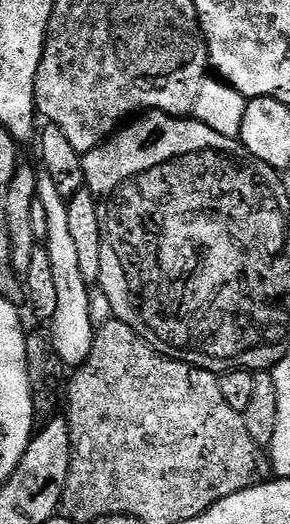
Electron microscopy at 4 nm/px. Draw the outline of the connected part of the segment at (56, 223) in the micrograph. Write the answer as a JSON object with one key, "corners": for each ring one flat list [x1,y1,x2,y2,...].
{"corners":[[45,174,39,176,39,194,37,203,45,208,48,234,45,247,49,254,49,262,53,265,53,286,57,290,57,314,49,321,49,339,55,352,68,369,74,370,82,366,85,358,89,358,89,350,93,350,96,325,91,324,91,296,89,286,80,276,77,267,77,245,69,235,69,210,61,194,57,194,57,186]]}

